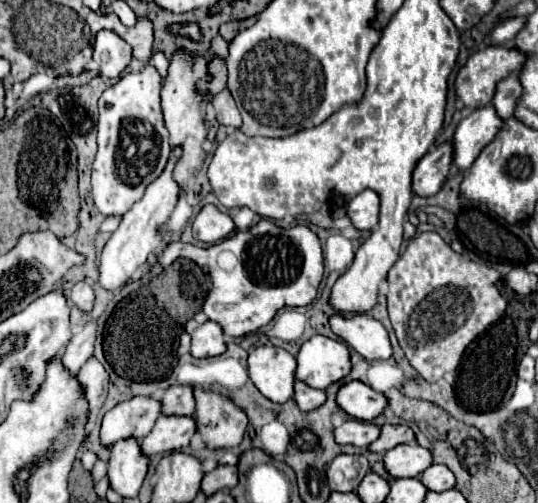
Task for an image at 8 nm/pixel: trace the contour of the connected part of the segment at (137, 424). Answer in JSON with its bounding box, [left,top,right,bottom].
[101,397,161,449]

